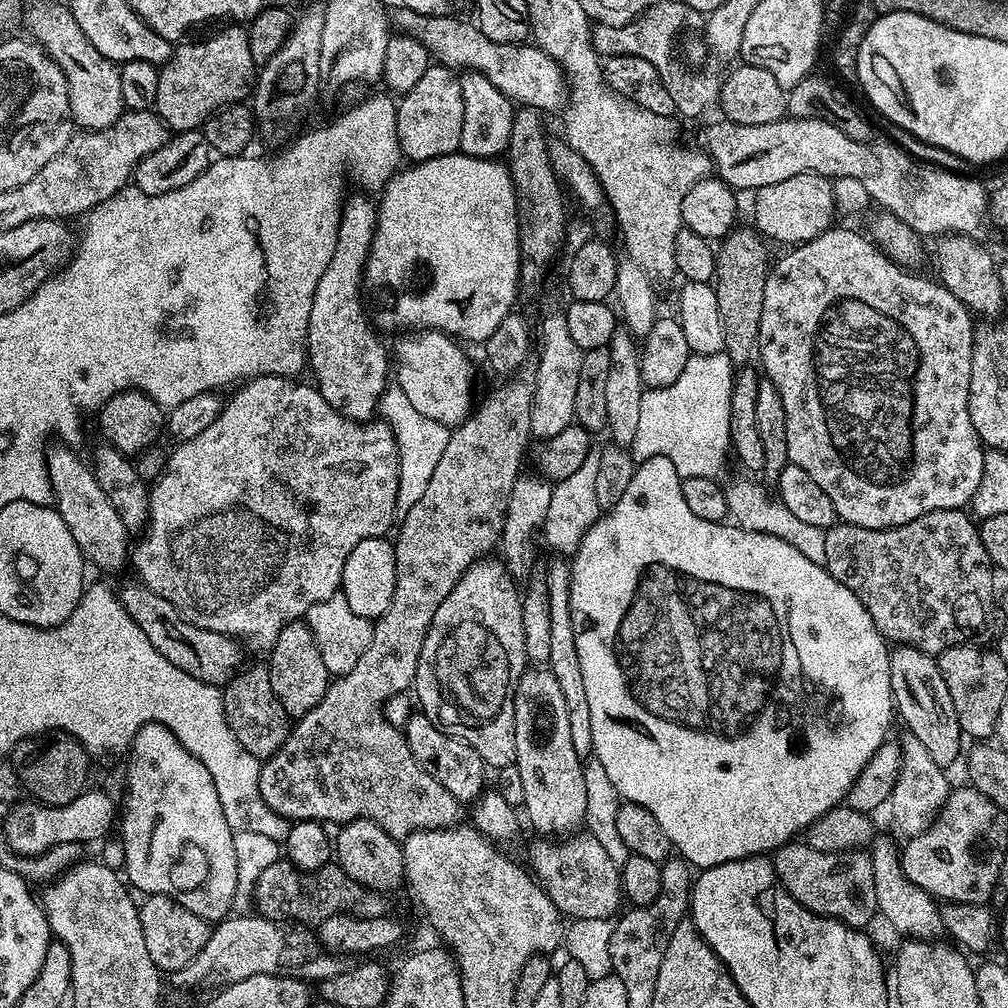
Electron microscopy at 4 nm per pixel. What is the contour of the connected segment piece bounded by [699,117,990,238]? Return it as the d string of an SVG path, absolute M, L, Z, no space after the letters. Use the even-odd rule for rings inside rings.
M791 117L758 126L736 124L733 120L726 119L721 119L719 123L701 130L699 147L711 158L715 175L733 190L755 190L762 186L774 186L774 182L786 182L786 178L794 178L794 174L807 172L816 172L829 178L849 176L866 186L866 194L873 205L881 204L879 207L883 211L906 222L906 226L914 229L916 235L921 238L939 238L945 234L975 237L976 231L983 226L988 216L990 196L987 191L984 193L984 188L978 181L971 180L968 176L959 176L956 172L947 172L944 168L915 164L896 144L852 141L830 120L820 120L818 117Z

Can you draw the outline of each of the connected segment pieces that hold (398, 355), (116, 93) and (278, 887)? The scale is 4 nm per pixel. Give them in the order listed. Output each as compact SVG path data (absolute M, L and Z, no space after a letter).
M420 330L398 341L396 352L394 348L394 380L402 394L410 398L418 414L426 414L426 418L449 426L463 424L474 408L468 401L472 392L472 372L468 369L468 356L459 346L446 332Z
M63 3L36 4L25 14L24 20L32 31L29 32L31 39L54 58L62 74L66 74L73 121L84 130L108 128L126 110L122 102L119 67L94 50L90 38L82 34L78 22L74 22L74 14Z
M281 858L270 862L270 866L266 866L266 870L262 870L262 874L258 876L254 893L254 908L259 915L277 922L318 926L322 922L326 922L326 918L334 918L349 910L353 916L365 916L366 918L389 915L388 900L389 897L385 893L374 892L370 888L364 888L360 884L354 883L346 874L346 870L342 870L340 865L335 862L325 864L316 872L304 872L301 868L295 868L291 860Z

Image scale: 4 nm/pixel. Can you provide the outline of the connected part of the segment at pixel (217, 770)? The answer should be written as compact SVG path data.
M210 720L208 730L194 730L194 746L198 746L198 752L202 752L206 762L206 770L210 770L210 778L214 778L214 787L218 790L218 802L222 802L222 814L226 814L226 822L232 827L233 833L249 832L250 834L262 834L265 838L274 838L277 842L283 841L288 835L290 821L284 816L274 814L266 802L262 802L260 793L260 765L261 761L257 760L254 754L250 754L234 738L234 730L226 720Z

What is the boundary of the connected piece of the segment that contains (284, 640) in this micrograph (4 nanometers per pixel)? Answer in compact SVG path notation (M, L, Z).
M307 623L287 624L278 634L269 656L272 657L266 660L266 667L270 674L270 686L274 686L274 694L278 694L278 702L282 702L288 717L299 718L314 710L326 694L330 677Z

